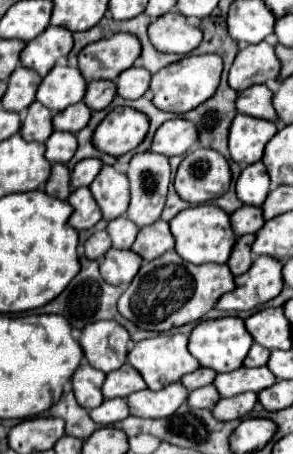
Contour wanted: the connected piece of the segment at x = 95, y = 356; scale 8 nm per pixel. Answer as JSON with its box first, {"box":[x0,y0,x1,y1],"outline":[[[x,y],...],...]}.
{"box":[78,320,130,374],"outline":[[[98,320],[88,324],[78,342],[84,350],[84,358],[96,370],[108,374],[126,364],[126,344],[130,342],[130,334],[116,320]]]}

